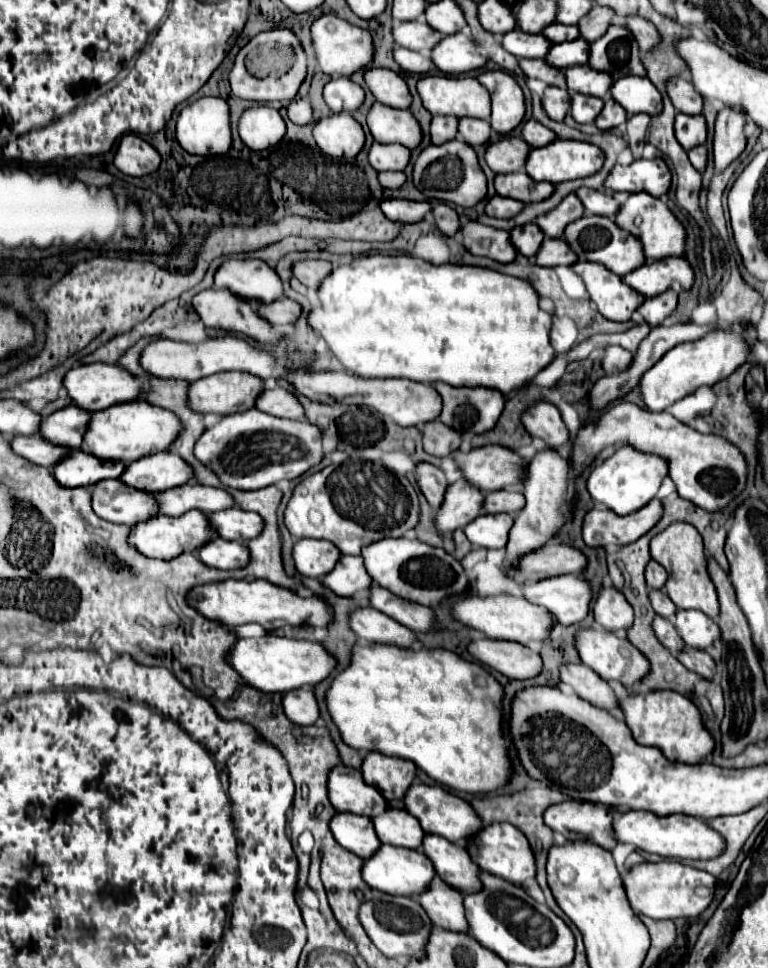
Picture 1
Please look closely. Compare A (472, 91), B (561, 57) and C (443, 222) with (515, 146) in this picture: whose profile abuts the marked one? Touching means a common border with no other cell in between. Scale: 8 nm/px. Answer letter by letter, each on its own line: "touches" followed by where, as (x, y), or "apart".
A: apart
B: apart
C: apart

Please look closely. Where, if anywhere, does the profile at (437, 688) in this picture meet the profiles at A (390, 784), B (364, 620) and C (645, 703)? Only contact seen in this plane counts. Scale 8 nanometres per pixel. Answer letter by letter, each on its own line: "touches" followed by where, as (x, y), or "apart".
A: touches (393, 756)
B: touches (384, 643)
C: apart

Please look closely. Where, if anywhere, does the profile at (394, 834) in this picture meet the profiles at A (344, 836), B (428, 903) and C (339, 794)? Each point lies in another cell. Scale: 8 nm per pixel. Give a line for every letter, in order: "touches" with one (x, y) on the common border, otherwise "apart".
A: touches (374, 830)
B: apart
C: touches (378, 810)

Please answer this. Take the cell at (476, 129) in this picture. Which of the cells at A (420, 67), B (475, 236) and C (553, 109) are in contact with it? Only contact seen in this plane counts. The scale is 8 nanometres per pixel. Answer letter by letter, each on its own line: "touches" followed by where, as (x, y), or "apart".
A: apart
B: apart
C: apart

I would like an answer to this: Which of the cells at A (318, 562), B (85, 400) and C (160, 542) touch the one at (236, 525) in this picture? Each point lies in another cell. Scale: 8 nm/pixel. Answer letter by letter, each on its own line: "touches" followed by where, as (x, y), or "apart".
A: apart
B: apart
C: touches (208, 527)

